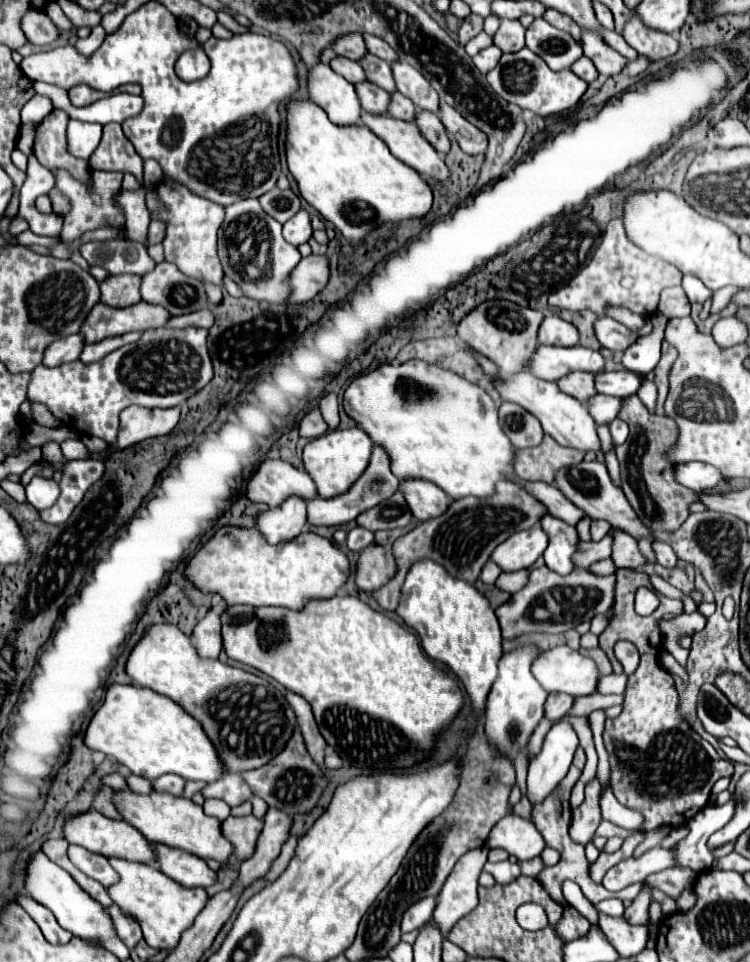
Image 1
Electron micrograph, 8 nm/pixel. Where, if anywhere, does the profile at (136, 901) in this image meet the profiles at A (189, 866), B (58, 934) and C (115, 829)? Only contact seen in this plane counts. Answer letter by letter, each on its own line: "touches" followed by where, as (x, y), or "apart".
A: touches (175, 880)
B: apart
C: touches (130, 860)

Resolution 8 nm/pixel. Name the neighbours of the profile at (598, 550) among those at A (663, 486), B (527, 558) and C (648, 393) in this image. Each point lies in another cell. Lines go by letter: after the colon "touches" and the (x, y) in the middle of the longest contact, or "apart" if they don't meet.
A: apart
B: apart
C: apart

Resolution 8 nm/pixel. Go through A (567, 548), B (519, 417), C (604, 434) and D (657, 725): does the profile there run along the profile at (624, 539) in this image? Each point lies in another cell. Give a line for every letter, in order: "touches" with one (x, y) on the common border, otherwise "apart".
A: apart
B: apart
C: apart
D: touches (626, 568)

